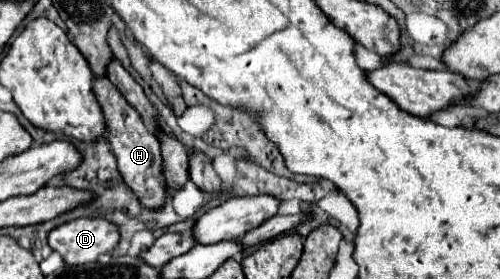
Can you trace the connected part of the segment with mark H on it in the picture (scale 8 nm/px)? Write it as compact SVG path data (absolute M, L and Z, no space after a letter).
M106 77L94 79L92 91L102 109L102 115L106 121L106 137L118 159L120 175L124 177L126 185L134 193L138 193L138 197L142 199L142 203L146 203L146 207L158 207L158 203L162 203L162 195L166 195L166 183L162 179L160 143L156 135L144 127L138 111L122 97L122 93Z

